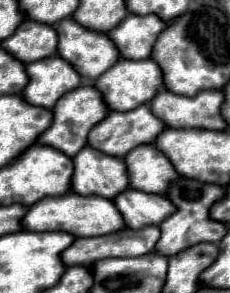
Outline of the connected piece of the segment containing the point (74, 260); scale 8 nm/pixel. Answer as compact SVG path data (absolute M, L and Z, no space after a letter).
M144 226L142 230L122 228L112 234L76 238L62 254L66 266L92 266L96 260L108 256L144 256L154 250L154 244L160 238L158 226Z

